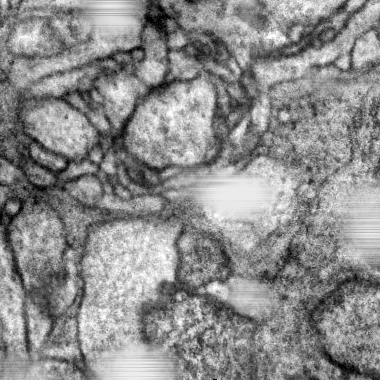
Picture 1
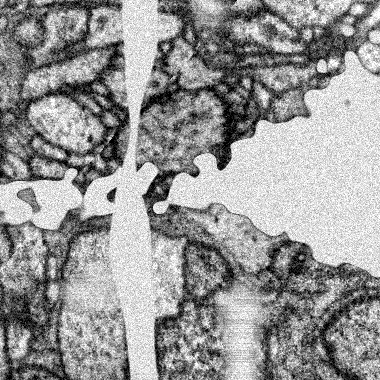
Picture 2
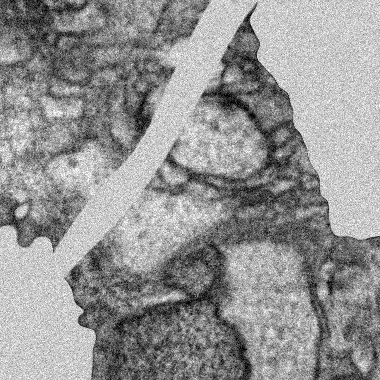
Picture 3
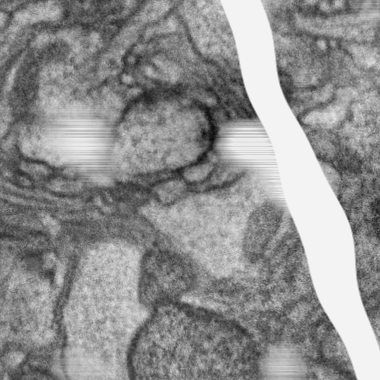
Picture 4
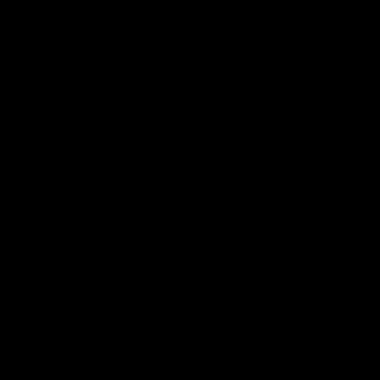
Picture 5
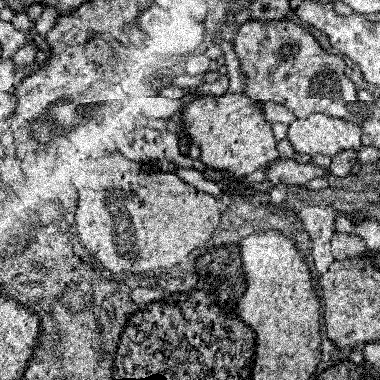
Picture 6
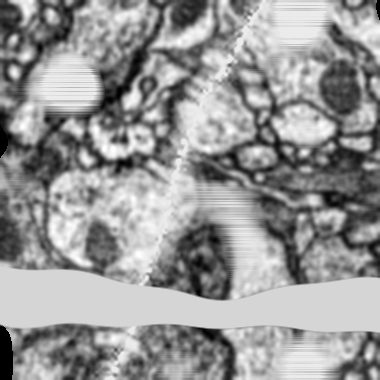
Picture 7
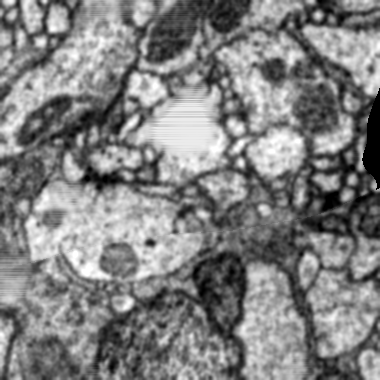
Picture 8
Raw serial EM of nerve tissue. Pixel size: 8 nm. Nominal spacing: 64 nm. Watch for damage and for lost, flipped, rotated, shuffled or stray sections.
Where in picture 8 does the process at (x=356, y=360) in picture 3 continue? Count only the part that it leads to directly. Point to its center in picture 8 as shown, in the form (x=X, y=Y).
(x=372, y=369)

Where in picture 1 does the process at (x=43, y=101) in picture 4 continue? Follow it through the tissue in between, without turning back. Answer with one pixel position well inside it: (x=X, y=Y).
(x=70, y=28)

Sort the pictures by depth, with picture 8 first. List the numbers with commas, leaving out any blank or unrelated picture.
8, 7, 6, 4, 3, 2, 1

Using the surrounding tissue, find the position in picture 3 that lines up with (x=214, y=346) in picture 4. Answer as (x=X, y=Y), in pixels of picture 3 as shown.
(x=147, y=341)

